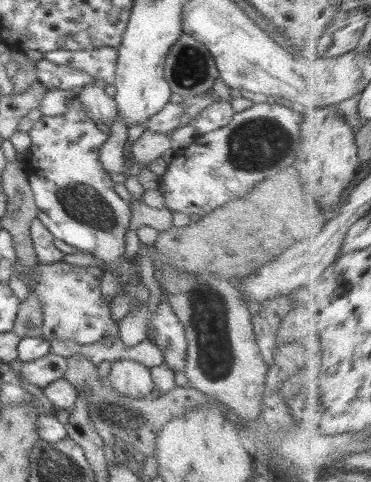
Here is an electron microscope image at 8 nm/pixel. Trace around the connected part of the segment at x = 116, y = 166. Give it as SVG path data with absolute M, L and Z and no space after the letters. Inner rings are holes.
M117 115L118 119L114 119L110 123L110 136L99 149L99 162L103 168L109 173L122 173L126 168L124 158L124 145L128 144L127 129L122 123L122 116Z

